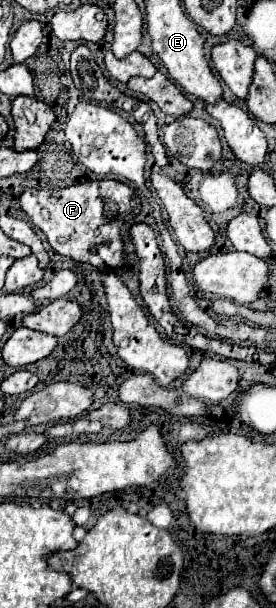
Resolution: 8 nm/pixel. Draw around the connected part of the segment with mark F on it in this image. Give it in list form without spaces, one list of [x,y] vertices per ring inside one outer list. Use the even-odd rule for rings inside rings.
[[[86,181],[58,191],[26,189],[20,197],[22,211],[32,219],[32,223],[46,235],[50,247],[64,257],[70,257],[80,263],[88,263],[96,269],[120,269],[126,265],[124,241],[120,237],[120,227],[128,217],[130,219],[140,211],[138,193],[120,181]],[[104,199],[112,199],[120,211],[114,221],[106,221],[102,215]]]

